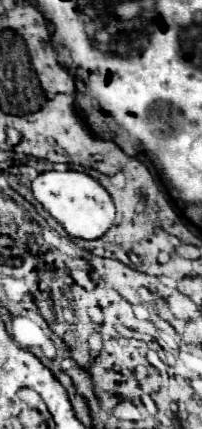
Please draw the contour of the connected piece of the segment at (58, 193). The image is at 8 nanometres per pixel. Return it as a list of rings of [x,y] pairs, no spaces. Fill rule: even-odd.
[[[46,171],[32,181],[32,195],[64,227],[70,237],[100,239],[114,223],[114,203],[108,191],[90,175],[80,171]]]

